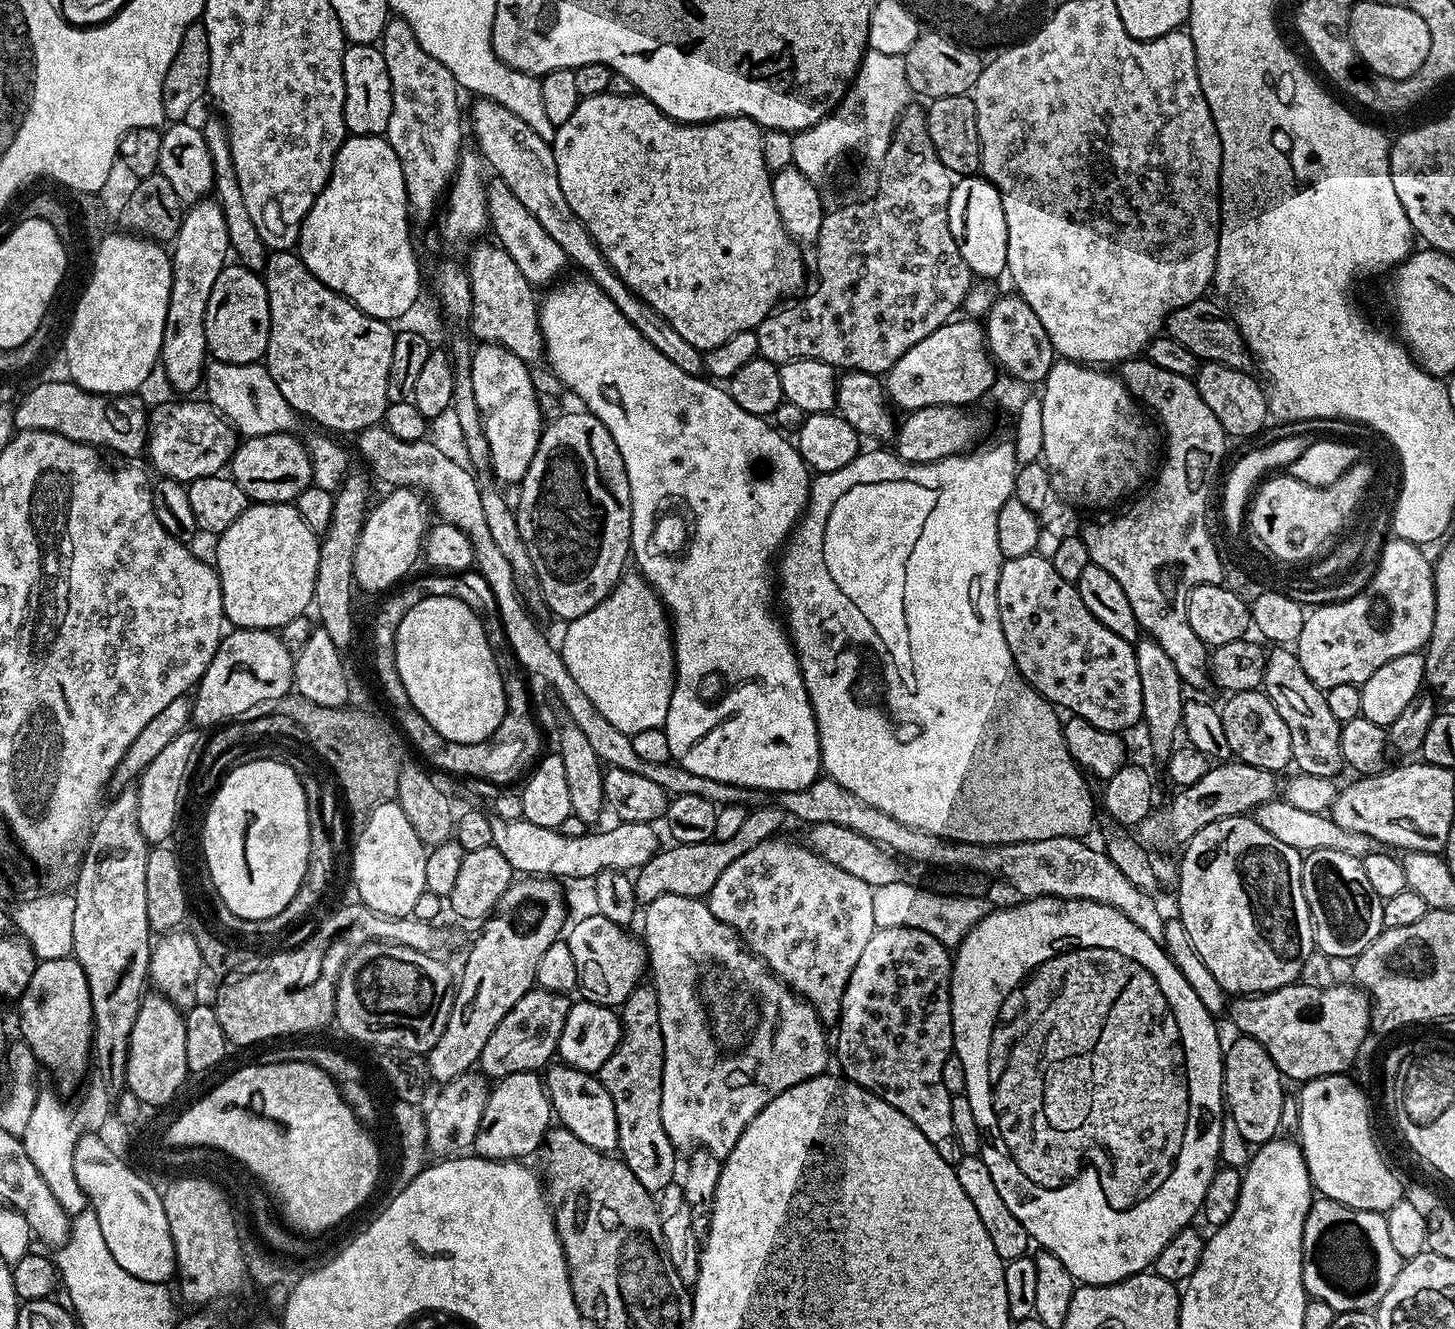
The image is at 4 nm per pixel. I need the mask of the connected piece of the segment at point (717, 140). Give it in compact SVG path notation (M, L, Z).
M604 91L598 93L597 96L581 99L580 105L574 110L574 114L570 114L570 118L566 118L566 122L562 122L557 127L556 137L550 142L552 153L554 154L554 162L558 166L558 183L562 186L562 194L566 198L566 206L570 206L570 210L574 210L574 214L578 214L578 218L588 228L588 232L594 238L594 242L600 247L601 254L608 259L608 265L616 271L618 278L622 278L622 282L626 282L626 286L632 293L636 296L641 296L650 306L654 306L654 310L658 310L658 314L662 314L662 318L666 318L670 322L670 326L674 326L674 330L678 330L678 334L682 334L682 338L686 338L686 342L690 342L690 346L701 350L717 348L722 346L722 342L726 342L726 338L734 338L735 335L742 334L743 331L755 330L783 301L780 300L783 296L788 296L791 292L798 291L804 284L804 260L800 257L802 248L787 232L787 228L783 225L783 220L778 214L778 208L774 202L774 190L772 189L773 173L769 172L766 166L766 158L762 158L763 137L764 132L760 125L755 124L754 121L745 116L727 116L721 120L707 120L704 124L682 124L679 120L671 120L665 112L658 110L658 106L651 104L645 96L639 94L615 96L610 91Z

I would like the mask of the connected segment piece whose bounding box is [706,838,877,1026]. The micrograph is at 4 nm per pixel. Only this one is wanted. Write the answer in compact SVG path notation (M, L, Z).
M780 839L762 842L754 846L754 850L746 850L742 858L734 858L708 892L706 903L718 922L734 929L783 984L797 996L803 996L825 1025L832 1026L840 1019L840 999L846 994L846 982L850 982L850 974L854 974L854 966L858 966L862 949L877 930L873 888L862 882L862 878L854 878L854 874L846 874L846 870L840 870L814 854L808 847L799 843L787 844Z

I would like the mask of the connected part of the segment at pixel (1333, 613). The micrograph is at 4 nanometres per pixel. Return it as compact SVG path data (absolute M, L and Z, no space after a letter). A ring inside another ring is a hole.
M1395 538L1389 541L1385 548L1383 545L1379 549L1376 573L1368 584L1368 592L1360 592L1337 604L1324 604L1305 615L1302 634L1298 634L1294 651L1302 670L1306 672L1306 678L1310 678L1314 687L1327 690L1347 684L1362 685L1366 678L1370 678L1370 674L1374 674L1374 670L1378 670L1378 666L1386 666L1390 658L1402 658L1402 654L1420 652L1432 637L1436 609L1433 561L1424 557L1423 547Z

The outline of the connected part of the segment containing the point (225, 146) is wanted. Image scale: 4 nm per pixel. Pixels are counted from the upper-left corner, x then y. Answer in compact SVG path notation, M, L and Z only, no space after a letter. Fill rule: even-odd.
M218 116L208 119L201 125L201 132L207 149L210 150L213 191L215 199L218 201L221 210L226 218L227 238L229 247L237 260L237 263L251 272L263 273L265 262L268 257L268 249L265 247L258 234L257 227L254 226L253 219L246 207L246 200L242 196L242 188L238 184L237 172L234 170L233 156L230 154L227 125Z

